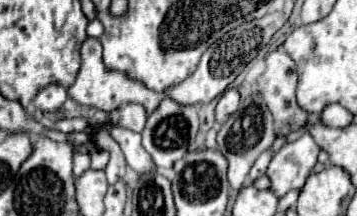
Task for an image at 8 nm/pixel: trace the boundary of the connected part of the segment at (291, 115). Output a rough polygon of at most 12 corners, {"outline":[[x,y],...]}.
{"outline":[[285,51],[267,55],[257,91],[275,123],[305,127],[297,69]]}

